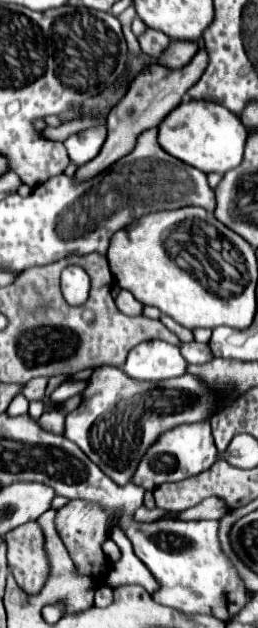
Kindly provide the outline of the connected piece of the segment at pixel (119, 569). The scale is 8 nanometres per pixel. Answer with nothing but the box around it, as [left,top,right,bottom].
[107,525,159,593]

